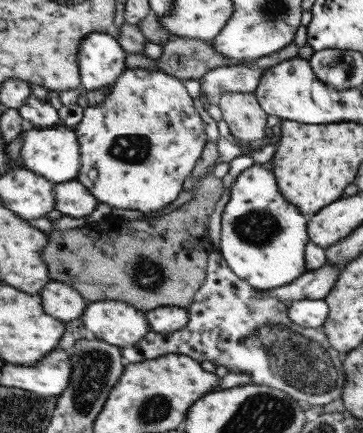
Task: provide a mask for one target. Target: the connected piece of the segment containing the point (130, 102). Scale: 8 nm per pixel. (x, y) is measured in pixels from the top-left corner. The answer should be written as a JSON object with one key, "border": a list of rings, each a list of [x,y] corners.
{"border":[[[144,68],[128,69],[113,86],[113,91],[103,100],[100,110],[104,114],[92,114],[92,107],[85,108],[84,118],[78,124],[75,131],[77,132],[81,146],[82,168],[77,178],[86,188],[99,200],[113,208],[123,208],[124,210],[139,210],[141,212],[154,212],[154,210],[162,210],[168,204],[172,204],[180,192],[184,190],[184,182],[188,180],[188,176],[193,174],[197,160],[202,156],[202,148],[206,144],[206,134],[204,134],[204,122],[202,116],[198,114],[196,106],[194,106],[194,98],[188,94],[184,81],[177,77],[171,76],[163,71],[152,71]]]}

